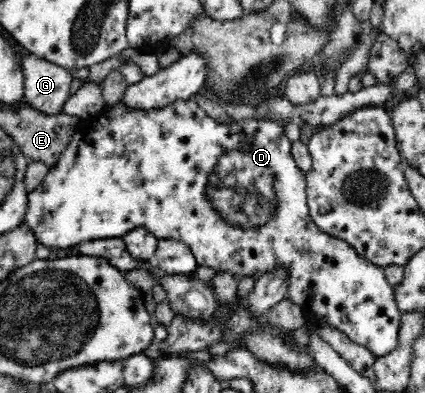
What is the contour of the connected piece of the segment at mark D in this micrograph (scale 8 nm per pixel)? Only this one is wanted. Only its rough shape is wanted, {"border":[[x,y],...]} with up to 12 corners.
{"border":[[194,99],[79,120],[25,221],[141,227],[198,267],[283,271],[375,356],[382,267],[322,232],[285,128]]}

